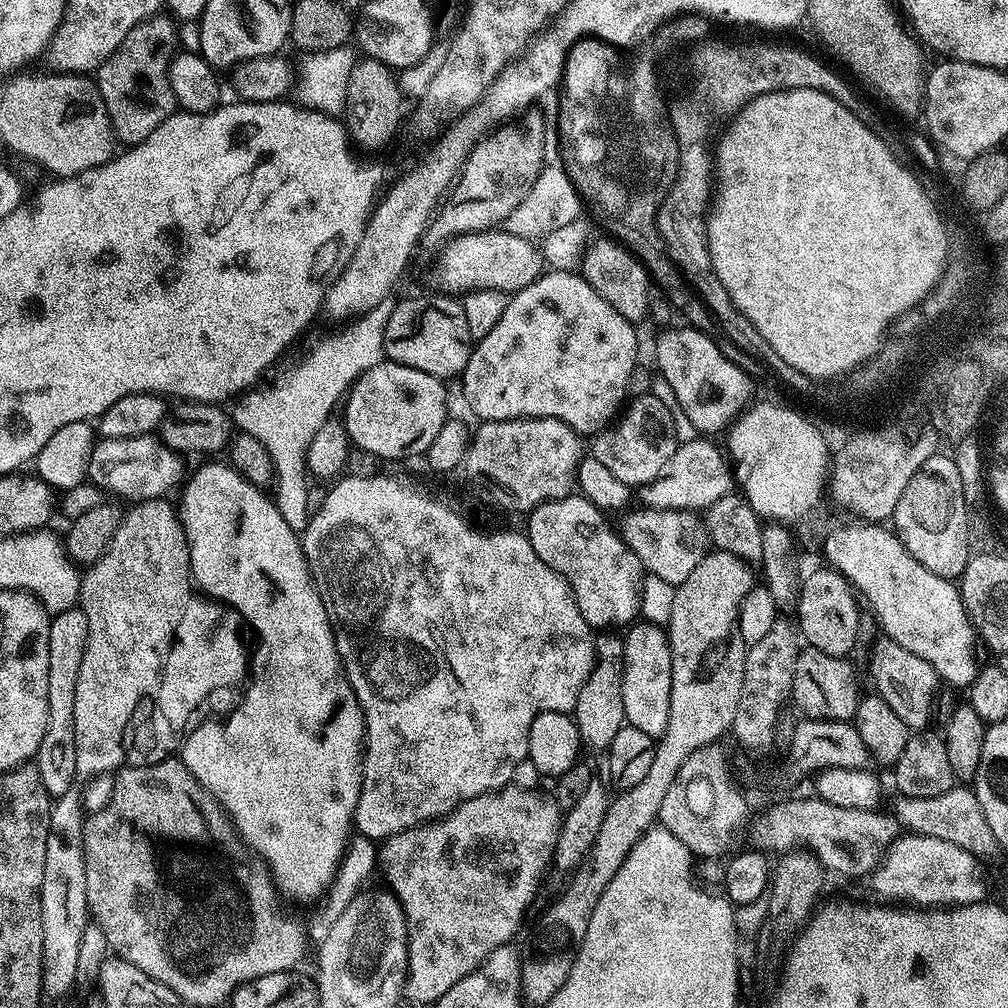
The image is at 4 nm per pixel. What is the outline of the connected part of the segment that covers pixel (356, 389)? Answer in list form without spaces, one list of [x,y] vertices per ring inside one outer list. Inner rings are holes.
[[[391,362],[366,370],[352,384],[342,404],[342,419],[349,440],[357,449],[360,447],[380,460],[423,457],[450,416],[444,384],[441,377]]]

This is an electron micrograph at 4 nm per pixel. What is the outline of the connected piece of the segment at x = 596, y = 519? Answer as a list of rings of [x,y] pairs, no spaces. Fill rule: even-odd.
[[[569,494],[560,500],[551,500],[538,505],[527,513],[528,528],[526,535],[530,546],[534,546],[534,554],[546,562],[556,573],[568,583],[574,598],[578,602],[578,610],[582,610],[582,618],[594,630],[612,630],[615,624],[628,626],[640,616],[640,585],[646,575],[643,566],[638,562],[638,554],[626,546],[615,527],[608,525],[605,513],[598,506],[590,503],[585,496]]]

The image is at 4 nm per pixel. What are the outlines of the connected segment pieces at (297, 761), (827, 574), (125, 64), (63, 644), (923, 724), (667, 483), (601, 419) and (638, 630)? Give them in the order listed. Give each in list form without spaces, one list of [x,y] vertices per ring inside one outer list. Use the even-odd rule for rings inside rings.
[[[231,463],[204,464],[196,473],[189,475],[179,489],[180,504],[178,503],[178,515],[180,524],[184,527],[184,537],[188,539],[188,565],[192,567],[192,579],[195,587],[205,597],[216,602],[229,604],[236,608],[235,615],[244,619],[254,631],[260,635],[260,644],[264,647],[264,656],[268,659],[268,665],[256,672],[240,709],[223,724],[220,720],[208,720],[205,724],[197,723],[183,737],[182,747],[178,752],[178,759],[194,774],[194,778],[204,787],[204,791],[217,805],[220,804],[232,815],[232,824],[240,831],[240,836],[261,856],[263,863],[270,869],[276,887],[284,892],[292,900],[316,900],[327,893],[328,888],[336,879],[336,871],[340,869],[340,861],[348,851],[350,837],[354,832],[354,813],[356,803],[360,797],[360,773],[364,759],[364,715],[360,709],[358,698],[350,686],[350,682],[344,673],[344,667],[340,664],[340,655],[336,649],[336,639],[332,633],[332,627],[328,625],[326,606],[318,594],[316,584],[308,569],[308,563],[304,557],[304,546],[298,533],[286,524],[282,514],[276,508],[276,501],[265,489],[252,484],[241,476],[238,469]],[[316,708],[316,721],[300,720],[303,712]]]
[[[830,566],[823,567],[814,569],[809,576],[805,575],[801,579],[800,599],[794,606],[794,611],[796,611],[797,616],[800,618],[800,622],[798,620],[798,632],[807,647],[822,650],[822,654],[848,658],[853,655],[851,653],[852,647],[855,646],[856,639],[860,636],[860,610],[856,606],[856,600],[858,604],[858,596],[841,572],[835,571]]]
[[[171,15],[148,17],[126,34],[122,46],[118,46],[118,50],[114,50],[114,54],[106,58],[106,62],[94,73],[96,88],[102,94],[102,102],[106,102],[112,133],[121,145],[141,144],[167,116],[177,111],[174,90],[170,90],[168,81],[168,64],[174,48],[164,44],[175,34],[175,26]]]
[[[79,610],[57,612],[51,617],[50,626],[50,678],[46,682],[48,699],[48,729],[42,734],[40,748],[34,763],[38,774],[42,774],[42,786],[49,796],[60,797],[73,791],[77,783],[76,751],[74,750],[74,694],[78,690],[78,669],[88,641],[86,614]]]
[[[880,638],[872,648],[872,684],[878,695],[890,705],[890,710],[906,722],[909,730],[929,727],[932,718],[930,702],[938,691],[938,677],[926,658],[918,658],[918,654],[906,650],[906,646],[898,646],[898,642]]]
[[[697,438],[683,441],[674,450],[668,462],[662,466],[656,477],[647,484],[637,487],[638,501],[645,508],[660,509],[663,511],[701,511],[706,510],[722,496],[729,495],[736,486],[733,469],[726,456],[712,456],[721,448],[719,443],[708,441],[708,438]]]
[[[545,271],[524,289],[511,293],[497,325],[475,341],[462,373],[468,408],[480,422],[545,416],[566,422],[581,437],[592,438],[617,419],[624,396],[629,395],[628,383],[638,367],[635,330],[580,274]]]
[[[636,622],[623,633],[622,637],[624,665],[621,670],[621,684],[622,706],[625,707],[624,719],[631,727],[642,730],[642,734],[659,738],[664,735],[666,722],[670,722],[672,655],[667,631],[659,624]]]

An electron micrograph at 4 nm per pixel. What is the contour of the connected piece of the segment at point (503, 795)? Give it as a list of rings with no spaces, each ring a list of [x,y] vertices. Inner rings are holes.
[[[505,786],[495,792],[487,792],[485,796],[475,796],[473,800],[467,800],[465,804],[449,812],[447,816],[441,816],[438,820],[433,820],[426,824],[421,824],[415,828],[408,828],[404,832],[394,834],[389,840],[383,841],[379,845],[378,860],[382,865],[382,872],[388,875],[391,891],[396,893],[400,900],[400,905],[404,911],[404,918],[408,921],[408,979],[404,982],[404,990],[407,999],[413,1000],[416,1004],[435,1005],[436,1001],[450,990],[466,974],[470,974],[479,964],[490,955],[498,946],[509,943],[512,935],[520,928],[520,923],[524,920],[524,915],[528,912],[528,907],[536,900],[536,895],[540,892],[540,883],[544,880],[544,871],[549,871],[552,855],[558,842],[560,833],[560,822],[562,810],[556,804],[551,795],[543,796],[536,788],[518,788],[515,786]]]

